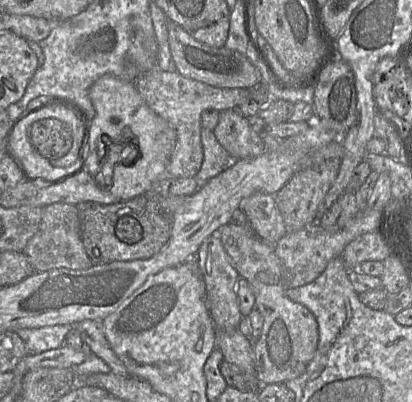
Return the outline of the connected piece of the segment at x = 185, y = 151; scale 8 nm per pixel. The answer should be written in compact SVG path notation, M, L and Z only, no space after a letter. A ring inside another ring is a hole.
M157 66L148 71L139 71L134 84L146 104L159 116L164 118L176 131L176 144L170 160L159 176L159 182L168 178L194 177L203 161L201 143L201 114L205 110L223 111L237 109L246 100L252 88L217 88L187 78L175 69L160 70Z

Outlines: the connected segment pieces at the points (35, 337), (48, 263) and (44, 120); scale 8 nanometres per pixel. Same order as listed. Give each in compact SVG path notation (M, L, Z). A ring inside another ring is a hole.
M54 325L40 328L23 328L15 333L24 341L29 354L60 348L73 325Z
M53 203L42 208L40 225L22 252L26 255L34 272L59 268L85 270L94 265L82 242L77 207L68 203Z
M63 106L44 107L15 119L7 138L7 150L28 177L57 182L82 169L81 134L81 122L71 110Z

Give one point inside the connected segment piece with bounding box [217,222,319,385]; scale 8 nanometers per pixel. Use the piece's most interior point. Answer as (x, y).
(288, 342)

